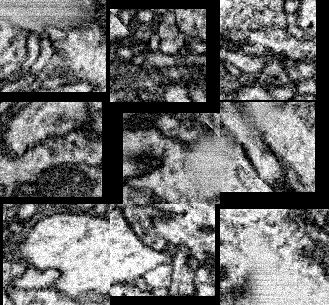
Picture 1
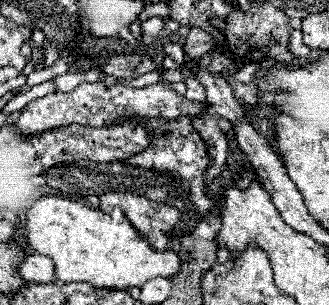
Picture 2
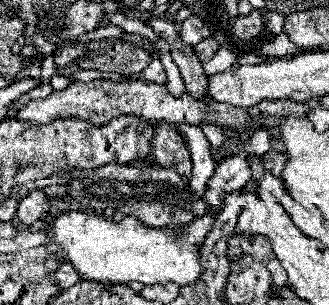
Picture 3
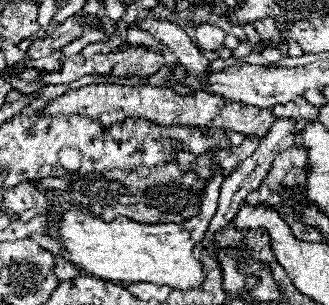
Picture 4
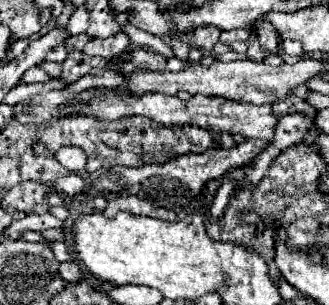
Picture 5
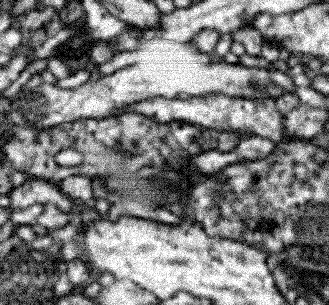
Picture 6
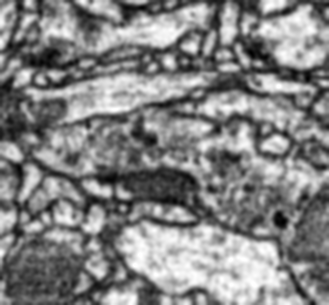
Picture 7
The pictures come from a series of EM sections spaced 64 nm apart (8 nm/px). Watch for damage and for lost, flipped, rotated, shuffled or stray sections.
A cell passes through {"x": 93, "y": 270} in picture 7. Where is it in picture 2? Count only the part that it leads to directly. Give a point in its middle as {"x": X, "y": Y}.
{"x": 39, "y": 269}

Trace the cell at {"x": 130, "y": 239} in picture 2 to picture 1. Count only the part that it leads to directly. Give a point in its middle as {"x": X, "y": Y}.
{"x": 95, "y": 254}

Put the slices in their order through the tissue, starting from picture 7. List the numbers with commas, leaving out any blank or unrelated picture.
7, 6, 5, 4, 3, 2, 1

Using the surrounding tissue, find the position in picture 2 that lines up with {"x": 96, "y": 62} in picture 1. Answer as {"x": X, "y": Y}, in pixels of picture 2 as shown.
{"x": 92, "y": 65}

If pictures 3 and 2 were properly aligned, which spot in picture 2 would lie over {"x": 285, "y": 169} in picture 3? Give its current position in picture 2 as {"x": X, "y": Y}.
{"x": 296, "y": 171}

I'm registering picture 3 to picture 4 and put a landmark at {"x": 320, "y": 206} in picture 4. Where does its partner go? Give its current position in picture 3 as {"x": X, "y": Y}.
{"x": 327, "y": 210}

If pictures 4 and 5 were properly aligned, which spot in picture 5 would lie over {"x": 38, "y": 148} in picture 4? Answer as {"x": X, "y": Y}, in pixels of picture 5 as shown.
{"x": 36, "y": 151}

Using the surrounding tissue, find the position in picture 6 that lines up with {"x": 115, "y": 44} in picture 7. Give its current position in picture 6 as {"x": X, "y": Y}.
{"x": 130, "y": 41}

